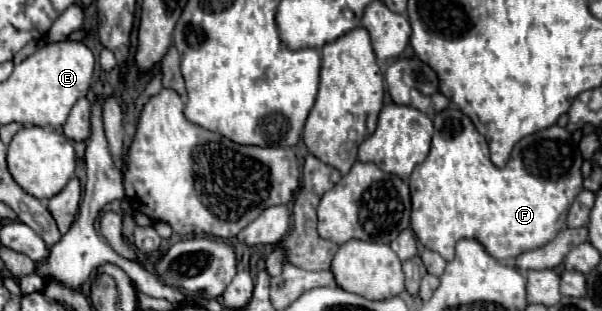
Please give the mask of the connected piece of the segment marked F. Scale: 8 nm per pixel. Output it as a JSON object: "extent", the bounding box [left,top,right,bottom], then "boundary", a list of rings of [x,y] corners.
{"extent":[409,107,583,261],"boundary":[[[447,107],[445,111],[437,113],[433,123],[435,133],[431,151],[409,177],[413,197],[411,229],[427,249],[437,251],[445,261],[451,261],[455,255],[455,243],[459,239],[477,239],[485,245],[485,249],[489,249],[489,253],[493,253],[493,257],[509,261],[523,251],[547,245],[565,227],[567,211],[575,195],[583,189],[583,157],[565,127],[551,125],[533,135],[527,135],[515,145],[509,163],[499,169],[489,159],[489,147],[483,135],[477,133],[471,119],[457,107]]]}

